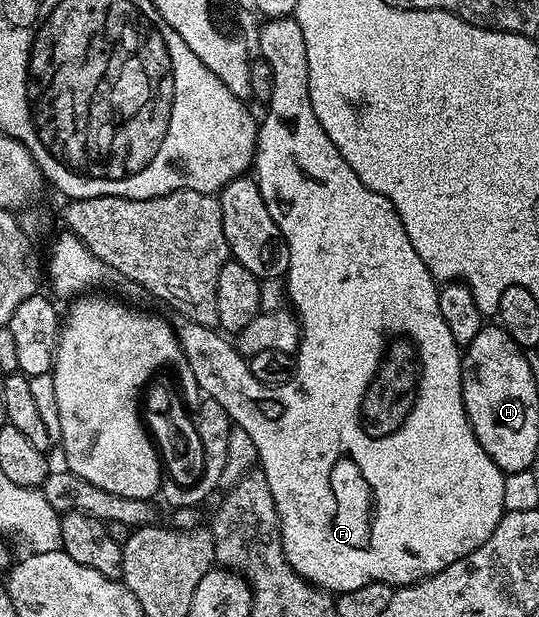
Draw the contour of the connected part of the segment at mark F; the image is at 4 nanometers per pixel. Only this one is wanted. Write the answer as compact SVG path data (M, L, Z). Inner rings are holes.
M276 16L264 24L267 25L259 32L258 55L269 62L273 70L273 98L269 98L265 105L264 112L267 113L263 120L261 116L257 128L253 175L259 183L261 198L265 198L265 206L269 206L273 222L277 222L289 246L286 299L299 322L299 351L294 353L295 373L284 384L272 386L257 382L251 373L250 363L226 335L220 334L215 328L186 320L181 315L176 315L173 320L175 337L189 362L189 370L193 370L193 378L197 378L200 393L208 400L221 402L221 406L225 406L231 415L232 425L245 430L245 434L253 438L253 446L257 446L259 455L258 467L263 469L265 478L269 478L269 490L273 490L285 558L296 574L332 594L357 590L373 582L392 586L415 584L445 570L445 566L453 566L453 562L477 550L477 546L481 546L481 542L493 534L505 511L502 500L505 474L495 465L493 458L485 454L467 417L461 386L461 345L453 342L453 334L449 326L445 326L445 318L441 318L437 281L429 274L425 262L421 262L417 250L413 250L413 242L409 242L409 234L405 234L405 226L401 226L401 218L395 213L393 202L377 194L377 190L369 190L369 186L357 178L353 166L345 162L314 113L310 101L309 61L301 26L291 16Z

